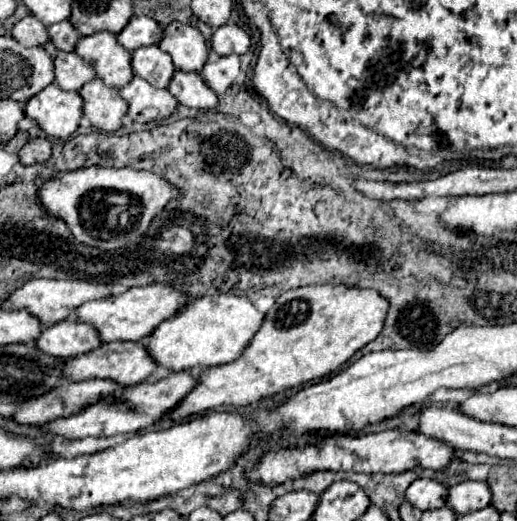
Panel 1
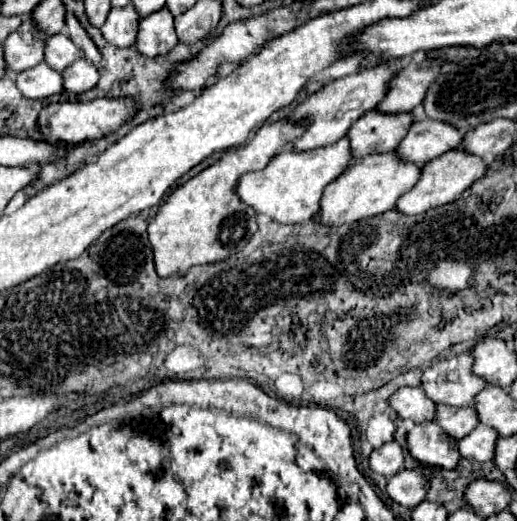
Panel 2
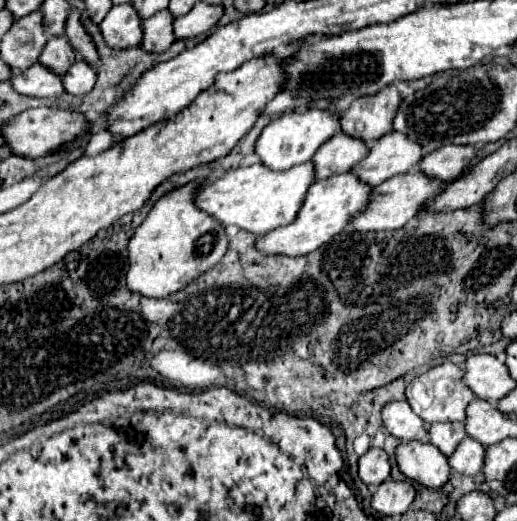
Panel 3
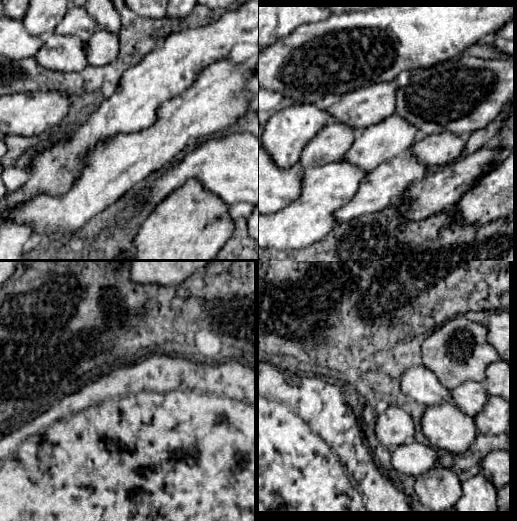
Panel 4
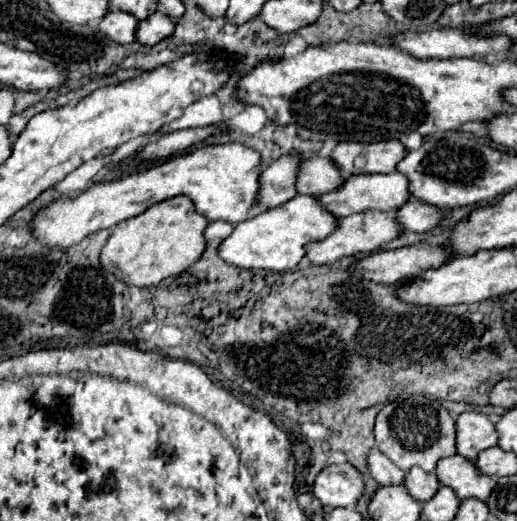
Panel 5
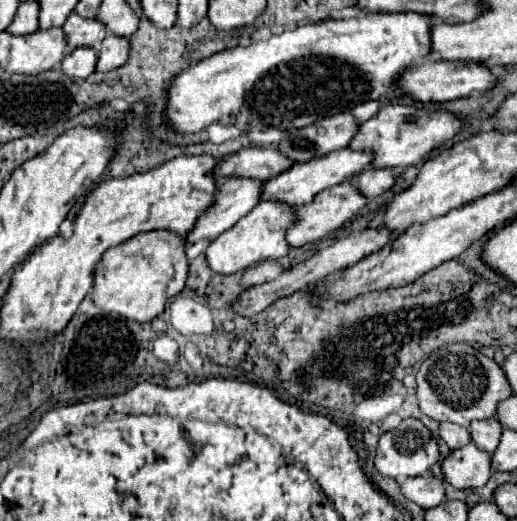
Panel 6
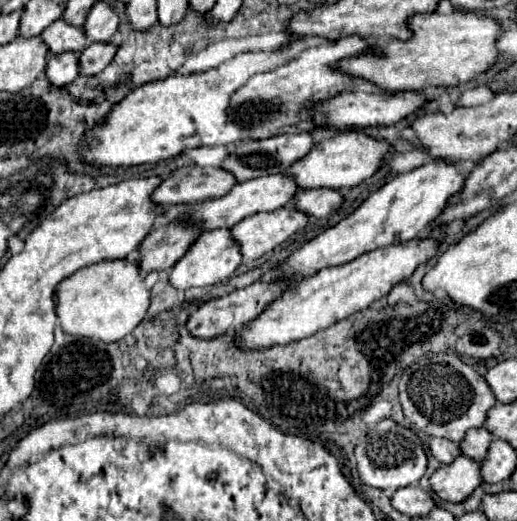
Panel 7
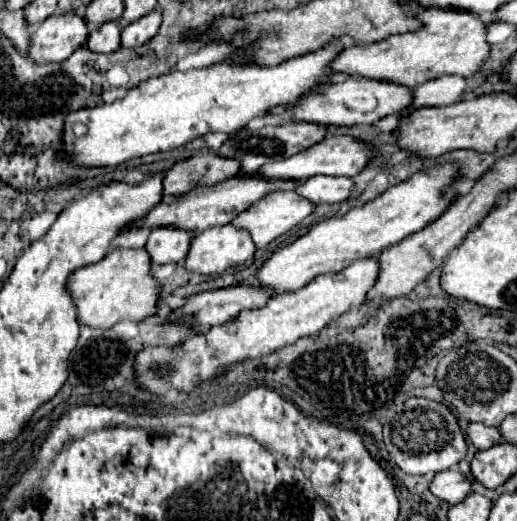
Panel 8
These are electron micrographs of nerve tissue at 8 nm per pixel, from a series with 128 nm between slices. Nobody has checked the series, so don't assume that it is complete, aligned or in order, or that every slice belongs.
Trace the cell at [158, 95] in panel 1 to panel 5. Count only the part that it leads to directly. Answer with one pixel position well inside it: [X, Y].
[415, 430]

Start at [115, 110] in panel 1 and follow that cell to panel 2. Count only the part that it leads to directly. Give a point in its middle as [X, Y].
[495, 363]

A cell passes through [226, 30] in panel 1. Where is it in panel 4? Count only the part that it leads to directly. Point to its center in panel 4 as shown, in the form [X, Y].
[394, 427]

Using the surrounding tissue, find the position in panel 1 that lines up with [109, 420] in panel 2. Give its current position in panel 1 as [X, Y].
[476, 155]

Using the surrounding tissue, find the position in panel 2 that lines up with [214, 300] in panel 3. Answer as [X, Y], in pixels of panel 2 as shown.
[233, 291]

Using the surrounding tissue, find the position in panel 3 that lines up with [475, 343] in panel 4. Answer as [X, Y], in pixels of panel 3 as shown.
[465, 381]

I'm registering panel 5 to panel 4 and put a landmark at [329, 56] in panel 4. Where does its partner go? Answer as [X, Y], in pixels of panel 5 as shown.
[365, 97]

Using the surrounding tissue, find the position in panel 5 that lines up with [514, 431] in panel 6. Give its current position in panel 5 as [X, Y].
[462, 490]

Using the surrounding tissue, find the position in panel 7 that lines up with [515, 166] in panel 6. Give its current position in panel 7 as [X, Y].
[487, 178]

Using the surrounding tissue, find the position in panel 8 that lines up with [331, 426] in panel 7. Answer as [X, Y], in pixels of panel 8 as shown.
[356, 412]

